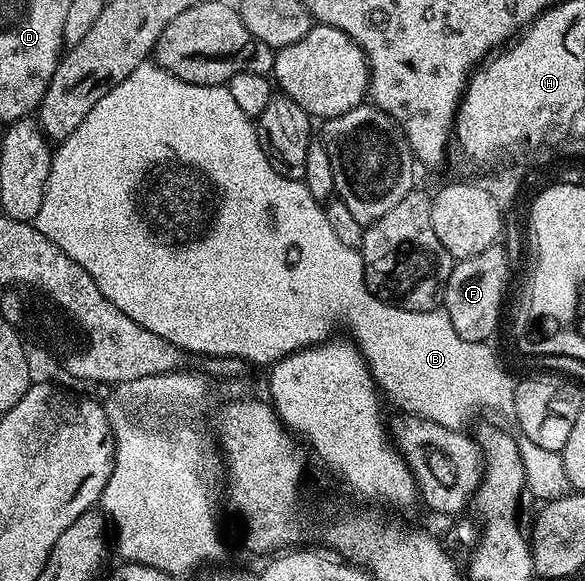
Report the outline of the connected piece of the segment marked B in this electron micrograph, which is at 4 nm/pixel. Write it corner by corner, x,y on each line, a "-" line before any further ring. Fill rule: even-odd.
145,61
126,77
90,113
86,113
86,121
74,129
69,139
63,140
55,148
52,157
52,172
46,185
46,193
42,197
42,209
38,209
34,226
41,231
66,257
73,259
102,289
102,293
118,309
138,325
150,329
150,333
158,333
166,341
183,348
184,351
196,357
205,355
229,355
244,360
245,364
265,363
271,365
277,359
285,359
296,351
303,351
305,347
317,346
329,338
328,335
336,327
336,315
344,319
346,326
352,330
359,352
368,364
368,372
375,379
377,388
385,396
388,395
400,406
401,412
417,415
423,419
434,421
443,427
463,428
464,418
478,407
489,407
492,411
512,411
513,380
504,376
500,363
494,352
488,348
487,342
475,343
458,337
458,329
450,325
450,317
442,309
430,311
407,311
401,307
393,307
384,302
366,285
364,280
364,258
359,250
346,248
334,235
334,228
330,225
324,212
321,200
315,199
306,189
306,185
299,179
282,177
270,165
266,153
260,144
260,136
256,133
256,124
248,118
242,109
230,97
227,86
199,87
176,79
170,72
157,67
155,62

